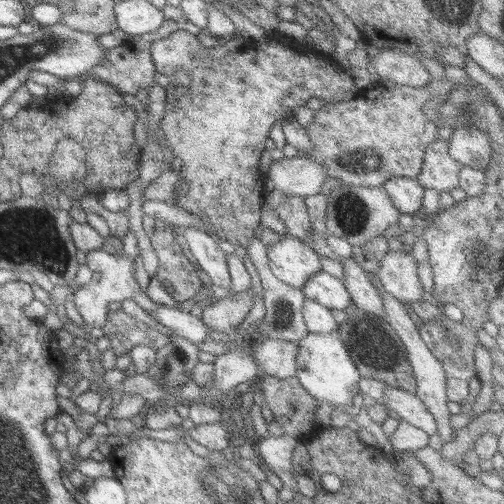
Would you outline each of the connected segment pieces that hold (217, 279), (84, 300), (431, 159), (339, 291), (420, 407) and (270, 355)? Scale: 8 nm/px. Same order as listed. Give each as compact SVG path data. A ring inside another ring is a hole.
M182 227L181 231L194 262L208 276L211 284L230 290L228 296L232 296L234 292L231 290L232 280L226 264L226 254L219 248L217 239L212 234L205 234L192 227Z
M102 249L92 250L86 254L86 266L94 274L94 278L88 284L80 289L74 289L73 298L74 306L78 314L84 319L84 324L89 328L103 329L107 320L108 304L112 302L122 302L126 298L136 301L139 308L142 308L146 314L156 310L159 305L146 298L146 293L140 288L134 277L134 261L120 251L117 256L112 256Z
M437 138L431 142L423 156L423 167L416 182L425 189L435 189L450 193L458 187L458 178L463 164L453 159L449 153L449 142Z
M319 271L316 275L310 277L304 283L304 287L300 289L302 289L306 299L313 300L329 309L344 311L353 304L342 280L323 271Z
M388 387L384 391L382 403L394 417L421 428L429 436L437 431L433 414L415 393Z
M266 339L250 346L260 375L284 379L295 374L295 358L298 354L296 343Z

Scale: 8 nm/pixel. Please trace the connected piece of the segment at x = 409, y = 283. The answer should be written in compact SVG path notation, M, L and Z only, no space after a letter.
M403 250L388 252L378 263L375 282L396 300L407 306L423 299L423 284L418 276L418 262Z

